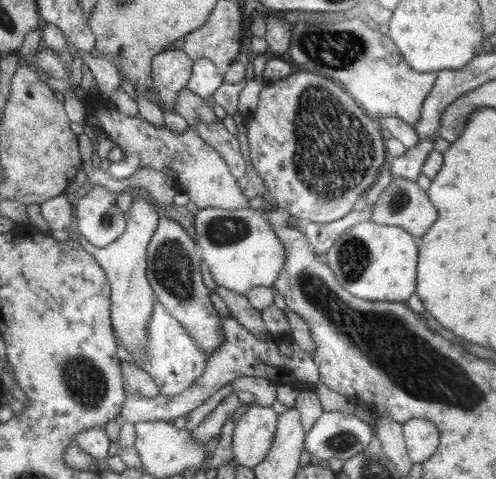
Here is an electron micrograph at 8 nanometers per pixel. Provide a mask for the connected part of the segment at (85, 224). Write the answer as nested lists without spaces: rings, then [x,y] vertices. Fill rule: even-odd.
[[[102,185],[93,188],[76,204],[75,226],[92,245],[104,248],[126,228],[126,217],[116,205],[117,193]]]

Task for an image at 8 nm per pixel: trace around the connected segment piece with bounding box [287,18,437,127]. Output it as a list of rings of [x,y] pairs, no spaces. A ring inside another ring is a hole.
[[[358,18],[342,20],[342,22],[334,22],[334,24],[310,24],[310,22],[303,24],[298,22],[292,26],[292,38],[287,53],[304,71],[316,72],[316,74],[328,76],[332,80],[338,80],[344,86],[344,90],[366,110],[366,114],[370,114],[376,119],[396,117],[411,127],[420,120],[424,99],[432,90],[437,78],[436,71],[432,73],[415,72],[404,62],[402,54],[398,52],[398,48],[394,46],[394,42],[388,36],[368,28]]]

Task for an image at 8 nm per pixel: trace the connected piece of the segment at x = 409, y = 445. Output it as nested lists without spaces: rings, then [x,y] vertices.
[[[413,418],[403,423],[403,437],[410,460],[423,463],[439,448],[439,432],[428,419]]]

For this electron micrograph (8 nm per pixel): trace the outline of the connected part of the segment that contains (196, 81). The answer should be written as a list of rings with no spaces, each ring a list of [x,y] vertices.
[[[199,59],[192,64],[192,73],[185,88],[207,100],[224,83],[223,70],[216,67],[212,61]]]

